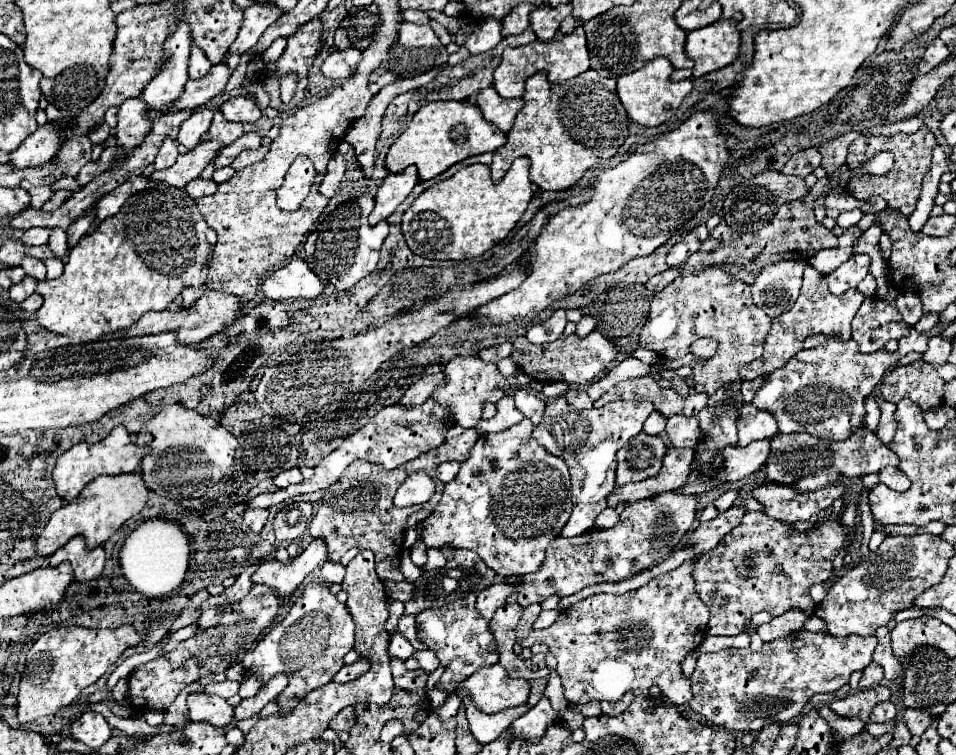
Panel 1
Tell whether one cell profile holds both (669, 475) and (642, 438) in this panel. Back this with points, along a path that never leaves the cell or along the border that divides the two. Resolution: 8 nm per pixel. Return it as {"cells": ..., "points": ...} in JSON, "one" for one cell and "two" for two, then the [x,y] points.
{"cells":"two","points":[[616,486],[622,487],[627,485],[627,483],[638,483],[657,475],[661,470],[663,459],[667,454],[669,446]]}

